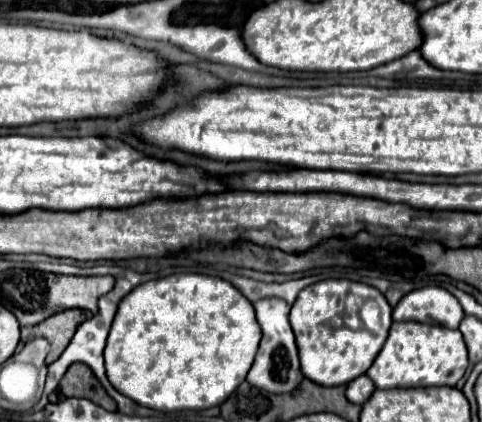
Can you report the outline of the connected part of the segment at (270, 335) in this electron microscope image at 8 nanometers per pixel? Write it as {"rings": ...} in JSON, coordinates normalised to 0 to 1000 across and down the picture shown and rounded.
{"rings":[[[537,709],[525,727],[533,742],[533,761],[546,780],[546,803],[541,803],[529,860],[525,860],[521,879],[512,884],[512,903],[525,917],[537,917],[537,922],[550,922],[562,931],[600,931],[629,898],[620,841],[616,841],[616,818],[612,818],[612,794],[600,770],[604,723],[587,718],[587,709]]]}

